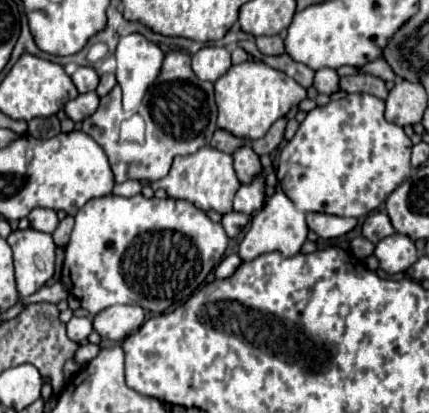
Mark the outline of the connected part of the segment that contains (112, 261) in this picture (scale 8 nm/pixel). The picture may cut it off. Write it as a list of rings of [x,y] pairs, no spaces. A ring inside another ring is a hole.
[[[105,195],[91,199],[75,215],[75,227],[65,247],[61,283],[81,301],[81,307],[87,309],[91,317],[117,303],[139,305],[145,311],[163,313],[165,309],[181,305],[185,299],[189,299],[189,295],[205,281],[211,269],[223,259],[227,243],[229,239],[221,223],[213,223],[201,209],[181,199],[145,199],[143,195],[125,199]]]

